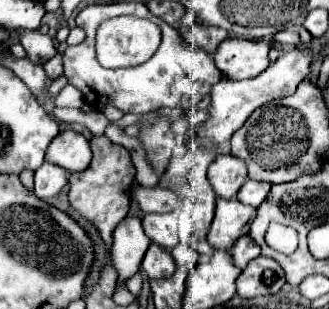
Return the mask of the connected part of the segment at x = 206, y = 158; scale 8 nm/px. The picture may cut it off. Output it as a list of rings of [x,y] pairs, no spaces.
[[[214,147],[214,151],[196,151],[196,153],[192,153],[190,157],[172,157],[172,159],[170,159],[170,165],[168,165],[166,171],[160,175],[160,183],[158,183],[158,187],[174,191],[174,193],[180,197],[182,203],[192,201],[192,217],[194,217],[194,221],[196,221],[196,231],[194,231],[194,235],[192,235],[190,247],[192,247],[196,253],[202,253],[202,255],[212,255],[212,251],[214,251],[214,247],[206,241],[206,233],[208,233],[208,229],[210,229],[210,219],[214,217],[216,193],[214,193],[212,185],[208,183],[206,171],[208,171],[208,165],[214,161],[216,155],[218,155],[218,147]]]

